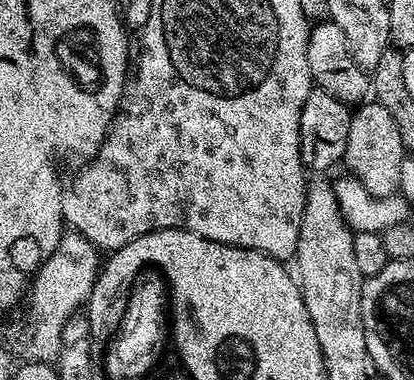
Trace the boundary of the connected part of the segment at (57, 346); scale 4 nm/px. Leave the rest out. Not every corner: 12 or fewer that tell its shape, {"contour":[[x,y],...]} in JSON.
{"contour":[[64,231],[29,285],[27,362],[49,364],[101,252]]}

